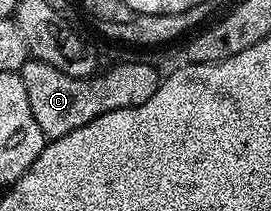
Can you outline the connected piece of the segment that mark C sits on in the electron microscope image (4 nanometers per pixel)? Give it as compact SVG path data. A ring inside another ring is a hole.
M30 59L21 68L20 75L23 87L27 87L27 103L31 103L31 115L35 115L35 123L39 123L39 131L43 131L45 138L52 139L75 131L75 127L91 123L91 119L107 111L147 103L147 99L155 95L163 80L162 74L157 72L158 66L139 59L129 61L126 65L117 65L106 73L98 72L92 77L72 77L63 75L63 71L55 71L55 67L47 63Z

